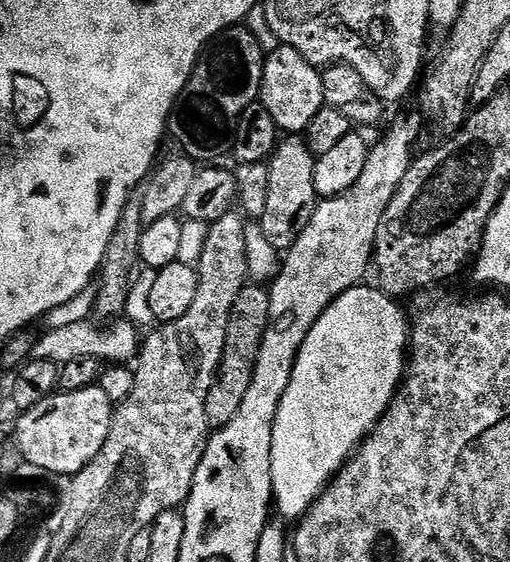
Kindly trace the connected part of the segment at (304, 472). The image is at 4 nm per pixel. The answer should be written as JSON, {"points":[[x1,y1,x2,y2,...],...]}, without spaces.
{"points":[[355,287,348,289,340,294,331,303,328,308,323,311,319,319,310,331,307,338,304,339,303,345,296,355,295,366,292,367,291,382,288,389,284,392,284,397,280,399,279,410,276,411,275,426,272,427,271,441,271,487,274,492,274,500,272,502,276,513,282,517,287,517,291,523,297,522,312,507,312,503,321,495,330,480,342,470,347,461,354,455,355,449,361,445,362,440,366,438,376,427,376,423,384,415,384,411,392,403,394,392,398,390,398,386,404,380,406,366,408,364,408,317,402,314,402,309,397,300,383,293,377,287,364,289,365,287]]}

